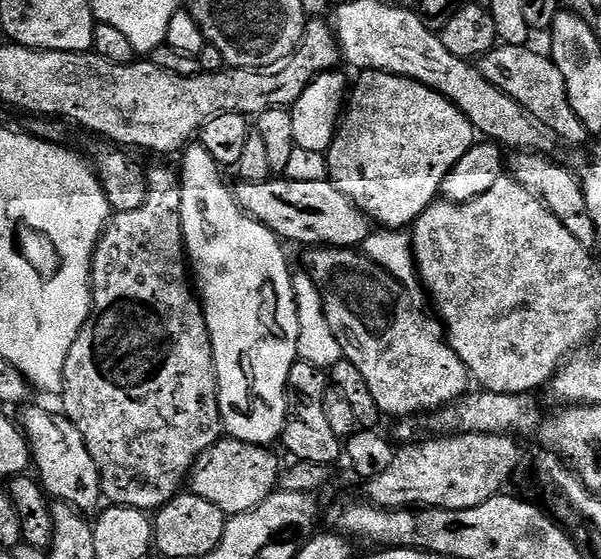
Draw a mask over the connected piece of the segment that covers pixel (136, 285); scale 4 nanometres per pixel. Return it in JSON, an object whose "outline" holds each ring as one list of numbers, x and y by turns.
{"outline":[[154,166,146,170,146,199,140,208,132,208,132,212,114,214,102,231,102,238,94,248,94,259,90,265,90,301,92,309,88,320,80,328,76,336,76,344,68,352,68,360,62,373,61,413,80,428,80,436,84,436,84,444,88,444,88,452,92,452,92,460,96,460,96,468,102,481,102,496,109,505,127,506,147,512,157,512,164,504,168,504,187,485,194,461,208,448,212,448,223,437,224,427,218,403,218,377,214,367,212,340,206,327,206,311,188,277,188,259,186,243,182,241,182,179,179,171,170,166]]}

